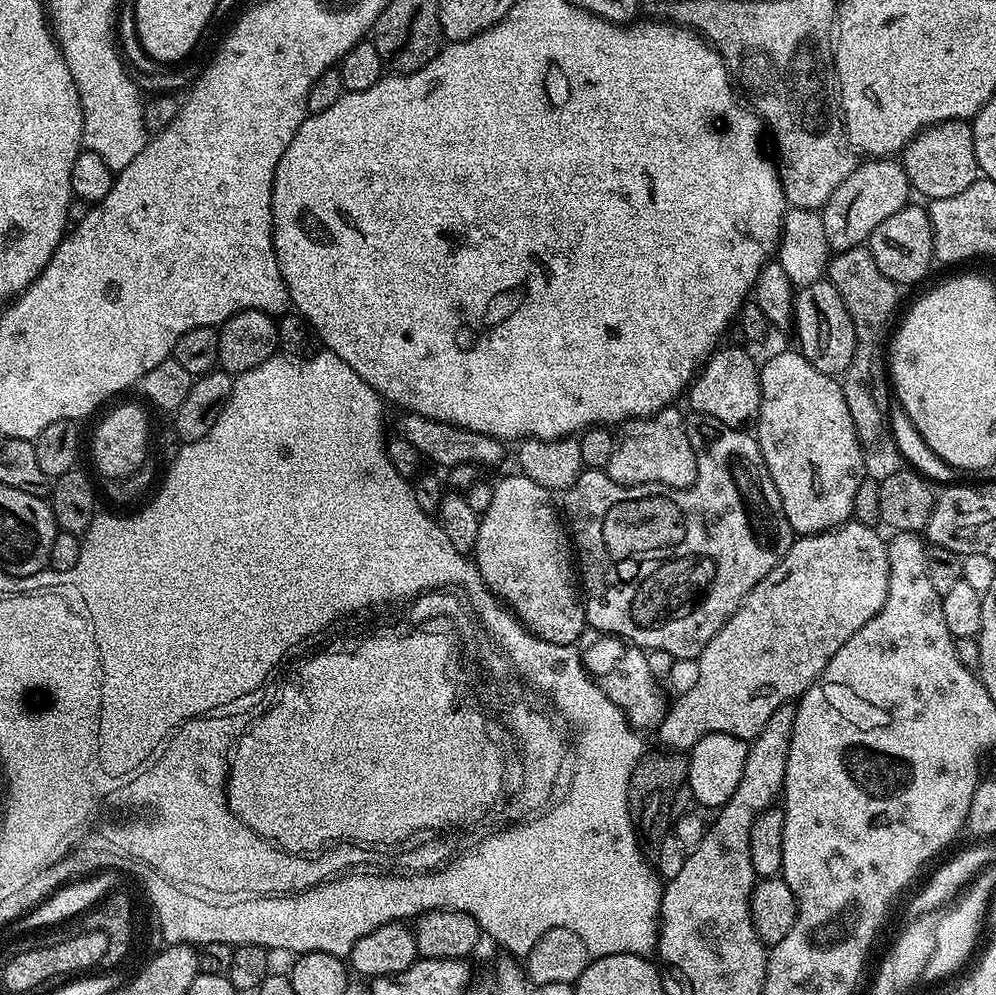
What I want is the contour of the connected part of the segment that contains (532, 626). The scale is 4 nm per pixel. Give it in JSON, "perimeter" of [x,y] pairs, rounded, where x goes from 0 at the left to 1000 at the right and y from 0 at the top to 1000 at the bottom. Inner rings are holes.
{"perimeter":[[[525,476],[517,477],[506,478],[494,486],[496,501],[492,505],[492,513],[481,520],[482,532],[476,552],[478,571],[484,577],[490,594],[513,611],[535,639],[557,647],[577,648],[578,642],[588,635],[586,605],[580,590],[580,575],[572,558],[572,543],[559,504],[557,507],[555,495],[539,484],[534,484]]]}

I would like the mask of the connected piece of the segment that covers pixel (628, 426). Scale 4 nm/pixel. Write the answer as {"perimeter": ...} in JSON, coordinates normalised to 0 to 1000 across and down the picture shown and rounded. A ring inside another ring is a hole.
{"perimeter":[[[679,408],[666,410],[646,422],[628,422],[620,434],[616,457],[609,476],[621,486],[664,486],[674,490],[691,490],[699,483],[701,464],[697,448],[689,436],[689,418]]]}

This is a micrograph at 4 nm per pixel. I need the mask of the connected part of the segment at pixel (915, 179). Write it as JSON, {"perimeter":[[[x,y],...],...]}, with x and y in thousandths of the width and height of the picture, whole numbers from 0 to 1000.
{"perimeter":[[[948,121],[945,125],[935,125],[926,130],[908,148],[906,164],[917,190],[932,197],[933,202],[958,199],[958,195],[966,195],[974,183],[982,180],[975,124],[971,121]]]}

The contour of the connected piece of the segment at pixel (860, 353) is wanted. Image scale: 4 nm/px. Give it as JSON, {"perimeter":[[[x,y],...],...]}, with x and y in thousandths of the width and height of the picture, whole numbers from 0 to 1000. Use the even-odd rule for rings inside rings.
{"perimeter":[[[870,247],[853,249],[839,253],[832,260],[829,279],[845,295],[845,304],[849,304],[849,312],[853,312],[853,320],[857,324],[857,360],[853,360],[853,368],[845,375],[843,391],[849,400],[849,408],[853,411],[853,420],[857,420],[857,432],[861,436],[864,447],[877,442],[877,438],[886,435],[884,426],[893,421],[893,411],[884,410],[878,416],[864,416],[861,404],[869,400],[888,400],[894,396],[894,374],[890,369],[890,343],[894,338],[891,326],[895,324],[903,304],[902,286],[886,271],[882,271],[882,263],[878,263],[878,255]]]}

